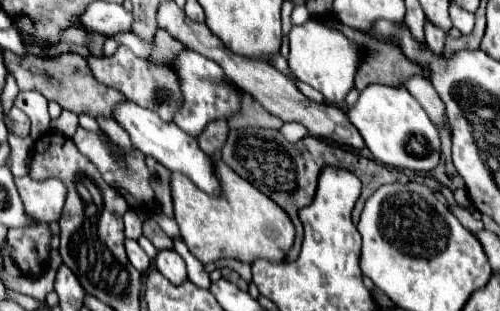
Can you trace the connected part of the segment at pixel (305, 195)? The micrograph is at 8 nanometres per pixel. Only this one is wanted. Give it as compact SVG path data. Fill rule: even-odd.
M272 128L230 130L228 140L222 148L222 160L236 174L240 174L244 180L248 180L254 188L258 188L262 194L266 194L270 200L274 200L292 218L298 242L302 242L302 224L298 220L298 210L308 206L314 200L314 194L318 188L318 176L326 166L346 168L352 174L356 174L362 182L362 194L352 210L354 224L360 218L360 212L364 208L366 198L370 198L382 184L392 184L392 182L406 184L408 182L408 176L402 170L390 170L390 168L386 168L370 158L358 156L358 154L348 152L344 148L338 148L338 146L334 148L332 144L328 144L320 138L314 138L314 136L306 136L304 140L292 144L280 134L280 130L272 130Z

